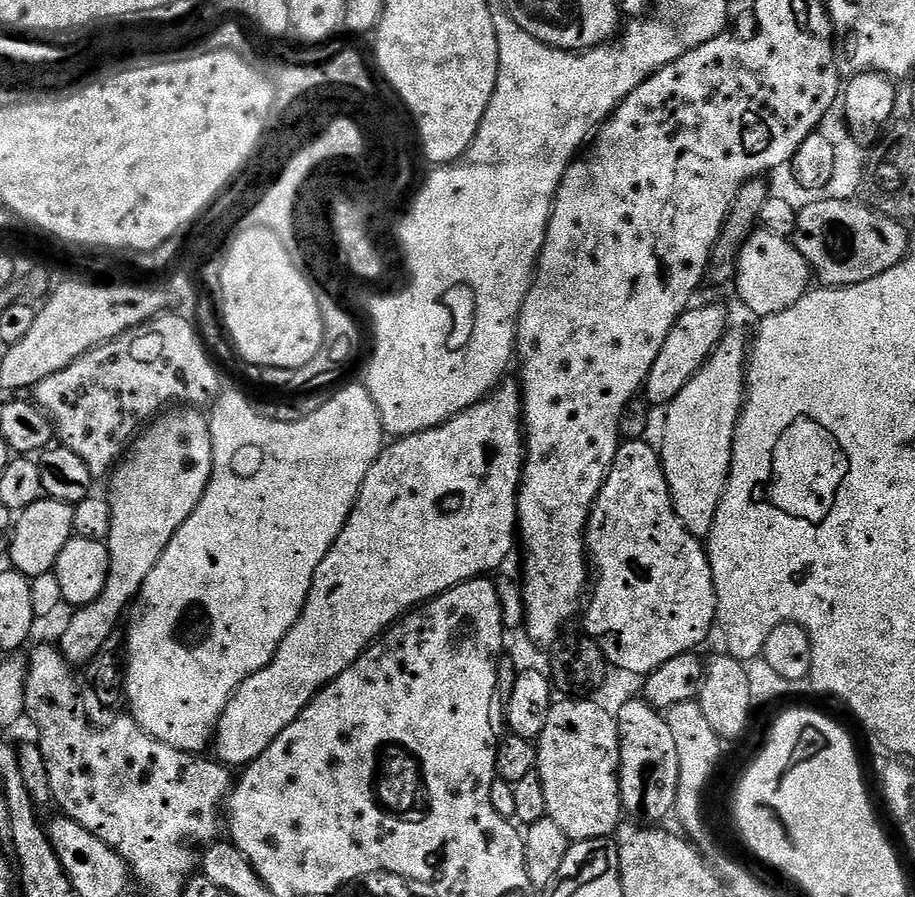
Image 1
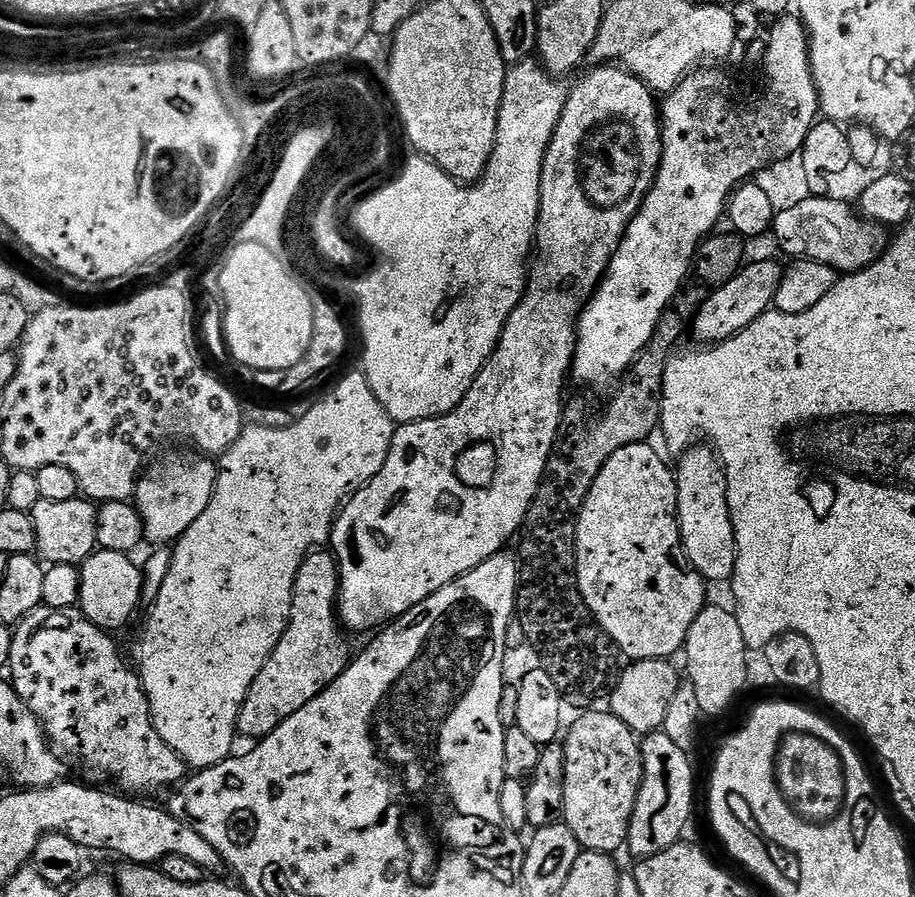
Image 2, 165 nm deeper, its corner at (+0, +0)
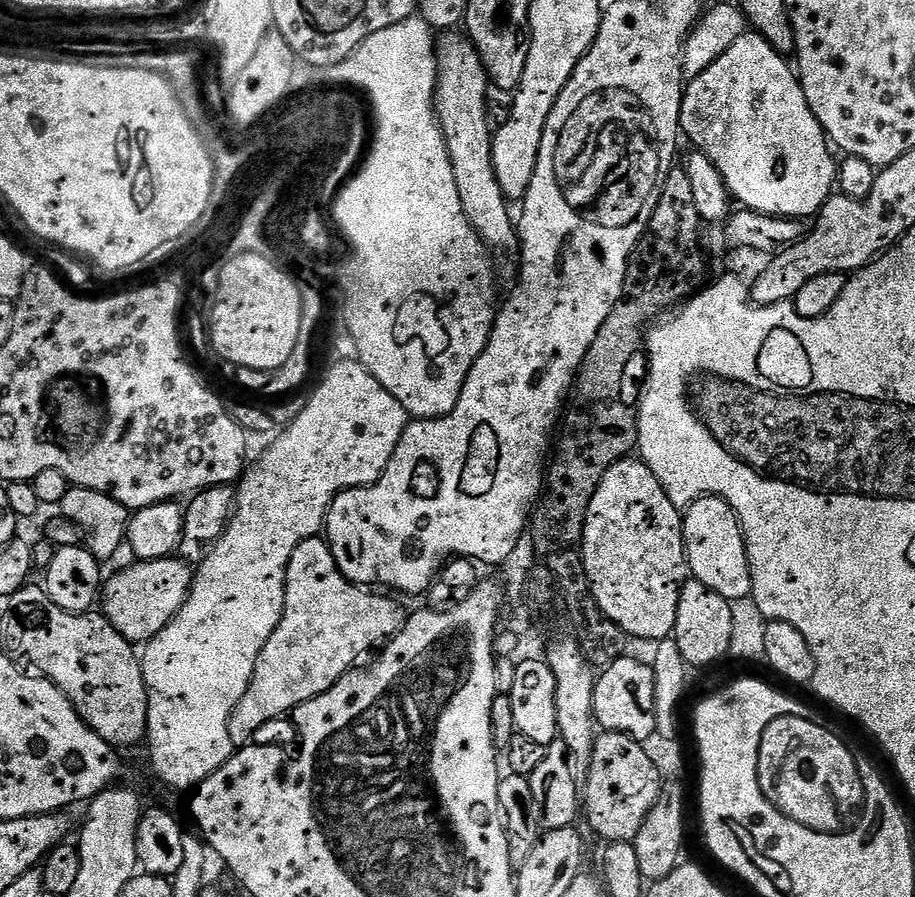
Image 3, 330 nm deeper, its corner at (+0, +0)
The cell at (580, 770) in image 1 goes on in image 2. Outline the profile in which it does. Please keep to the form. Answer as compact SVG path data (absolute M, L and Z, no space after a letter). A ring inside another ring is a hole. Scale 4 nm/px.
M611 710L588 712L569 728L567 725L562 743L565 758L562 823L574 830L581 849L616 854L628 843L630 818L644 777L637 733L631 732Z

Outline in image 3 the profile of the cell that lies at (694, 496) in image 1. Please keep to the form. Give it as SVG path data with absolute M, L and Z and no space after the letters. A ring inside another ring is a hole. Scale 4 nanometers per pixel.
M704 496L687 505L683 517L684 553L691 579L702 582L702 586L714 590L714 594L722 594L730 602L751 597L750 562L736 511L722 498Z

